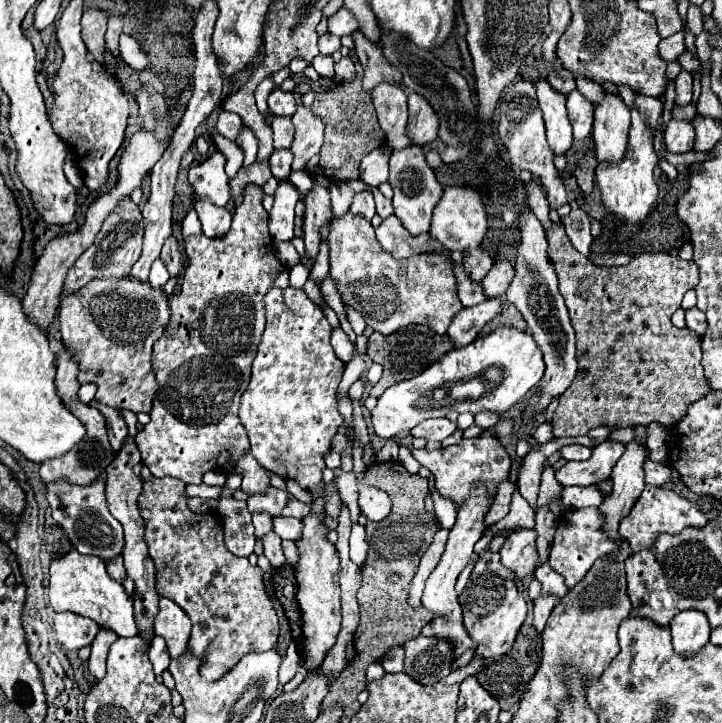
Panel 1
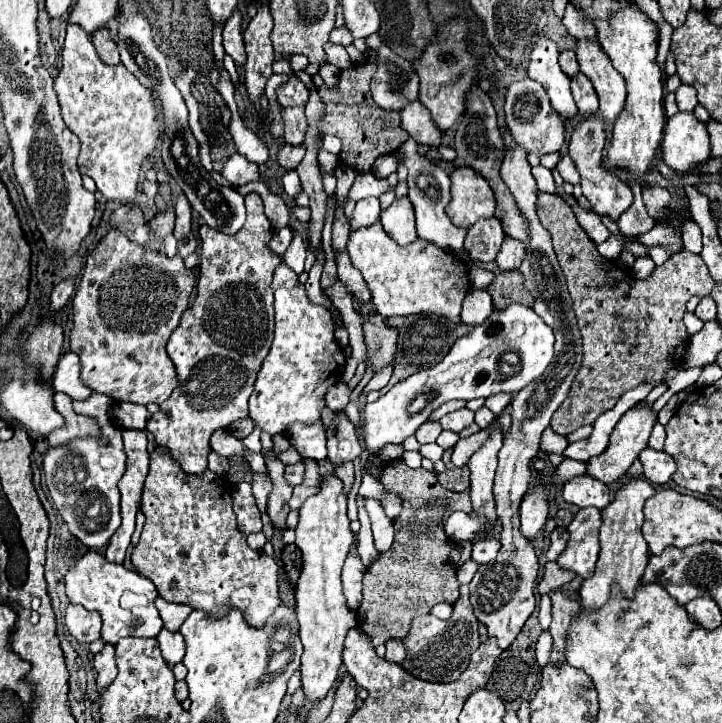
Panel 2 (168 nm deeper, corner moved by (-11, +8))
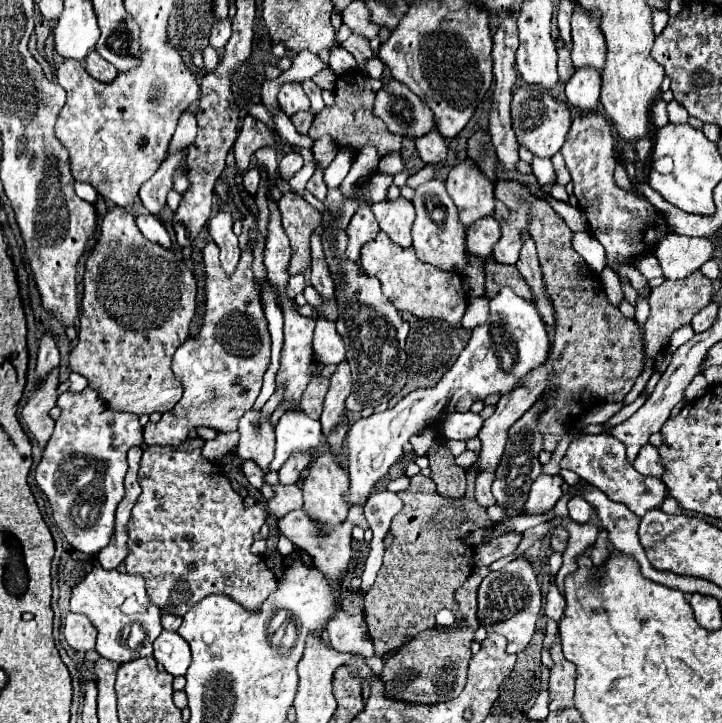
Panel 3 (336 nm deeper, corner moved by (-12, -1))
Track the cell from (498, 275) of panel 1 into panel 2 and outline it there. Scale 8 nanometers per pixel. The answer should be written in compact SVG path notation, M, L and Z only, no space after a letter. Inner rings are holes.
M505 237L495 263L501 267L501 271L517 269L521 265L521 261L523 261L523 255L525 255L525 245L519 243L517 239Z

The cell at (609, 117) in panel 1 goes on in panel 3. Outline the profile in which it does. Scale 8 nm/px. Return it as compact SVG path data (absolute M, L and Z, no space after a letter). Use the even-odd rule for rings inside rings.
M578 4L572 14L572 62L574 68L596 68L602 72L606 60L606 40L598 28L598 16L584 12Z

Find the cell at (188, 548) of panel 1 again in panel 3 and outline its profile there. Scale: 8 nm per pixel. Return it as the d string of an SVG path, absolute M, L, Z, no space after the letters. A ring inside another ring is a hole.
M186 440L178 448L170 446L148 446L142 456L138 482L142 486L142 494L132 508L132 518L128 522L130 534L130 552L124 560L128 574L140 574L146 580L146 590L150 600L168 614L184 616L194 604L210 594L224 594L236 600L240 606L250 612L258 612L260 604L276 592L276 576L266 566L260 556L250 552L254 542L254 532L264 524L266 514L284 516L292 510L302 508L302 490L300 486L282 486L276 484L276 496L268 500L264 506L256 504L246 508L242 504L242 496L232 490L230 482L218 472L218 466L208 462L200 450L204 440Z

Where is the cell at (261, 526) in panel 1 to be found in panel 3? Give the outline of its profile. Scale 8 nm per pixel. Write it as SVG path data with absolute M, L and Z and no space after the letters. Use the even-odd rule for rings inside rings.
M246 460L244 462L244 466L242 466L242 470L244 470L244 476L248 478L248 482L254 486L254 488L262 488L262 484L264 484L264 472L260 470L260 468L256 468L256 464L254 462L250 462L250 460Z

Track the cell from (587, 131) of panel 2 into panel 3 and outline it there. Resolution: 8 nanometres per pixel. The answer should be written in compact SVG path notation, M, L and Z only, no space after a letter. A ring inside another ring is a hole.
M586 112L572 120L570 132L566 136L562 148L566 166L572 174L574 196L578 198L578 208L590 222L590 230L594 238L606 248L608 266L612 260L632 262L632 256L650 252L664 234L668 234L668 226L658 208L654 208L648 200L642 200L632 192L626 192L614 182L614 140L610 122L598 112Z

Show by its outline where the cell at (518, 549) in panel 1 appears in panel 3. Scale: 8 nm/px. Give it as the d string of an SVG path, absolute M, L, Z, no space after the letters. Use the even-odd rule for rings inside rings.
M540 474L534 480L532 488L530 488L530 496L526 500L524 512L528 516L548 514L554 508L554 504L560 500L560 496L562 496L560 484L562 484L562 476L546 476L546 474Z

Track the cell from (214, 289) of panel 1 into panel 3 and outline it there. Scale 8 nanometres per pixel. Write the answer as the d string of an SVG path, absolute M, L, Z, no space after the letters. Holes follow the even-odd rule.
M256 216L244 218L240 234L242 256L236 272L228 276L220 268L220 248L214 242L204 246L206 266L206 314L196 336L190 336L174 354L172 370L184 386L180 402L162 414L160 422L148 422L144 442L148 446L180 446L190 438L190 432L200 426L210 426L218 432L232 432L240 418L252 408L262 388L262 376L270 366L270 332L260 306L260 292L252 272L252 224Z

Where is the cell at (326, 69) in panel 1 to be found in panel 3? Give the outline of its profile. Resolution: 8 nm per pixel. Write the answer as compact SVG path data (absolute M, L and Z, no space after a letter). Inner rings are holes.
M332 46L330 48L330 62L328 64L330 64L330 68L334 70L336 76L352 72L352 70L358 68L354 56L350 52L346 52L344 48L340 48L340 46Z

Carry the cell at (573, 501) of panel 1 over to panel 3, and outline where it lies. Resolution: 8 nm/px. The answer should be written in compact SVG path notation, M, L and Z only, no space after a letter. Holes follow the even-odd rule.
M572 496L568 502L568 510L570 510L568 516L572 516L576 522L588 522L596 512L594 506L588 504L584 496Z

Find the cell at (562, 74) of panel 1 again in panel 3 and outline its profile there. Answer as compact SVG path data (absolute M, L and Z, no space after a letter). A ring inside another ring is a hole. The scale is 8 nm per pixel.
M560 48L558 56L560 56L560 60L558 60L558 76L560 76L562 82L568 82L572 78L572 72L576 72L574 66L572 66L572 60L570 60L570 50Z

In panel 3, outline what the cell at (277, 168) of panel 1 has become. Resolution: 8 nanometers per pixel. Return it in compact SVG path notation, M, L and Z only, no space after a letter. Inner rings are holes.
M298 152L282 154L282 156L280 156L280 164L278 164L280 178L282 178L282 180L290 180L302 166L304 166L304 160L302 160L302 156L300 156Z

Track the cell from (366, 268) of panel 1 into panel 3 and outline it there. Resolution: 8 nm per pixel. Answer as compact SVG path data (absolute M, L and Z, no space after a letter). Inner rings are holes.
M384 232L362 246L360 252L360 268L368 272L368 276L376 276L382 282L382 292L392 300L398 312L410 312L418 318L442 318L452 326L460 326L464 316L468 296L464 292L462 276L458 272L444 272L432 264L424 264L416 260L414 248L402 248L394 244Z

